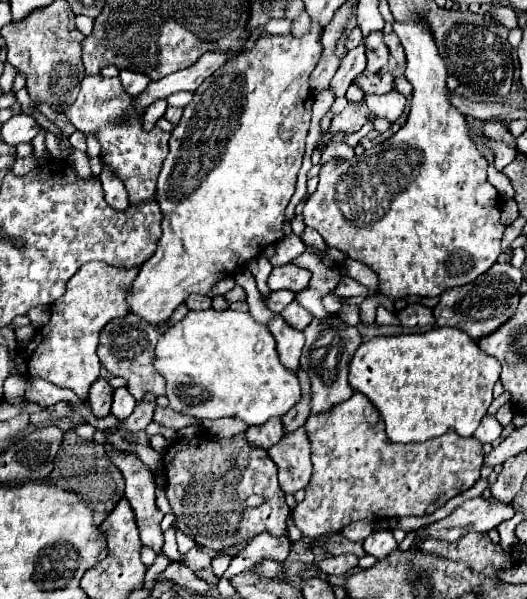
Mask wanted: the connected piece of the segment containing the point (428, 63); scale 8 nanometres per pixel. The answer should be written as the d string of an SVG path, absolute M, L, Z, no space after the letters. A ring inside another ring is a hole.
M416 19L416 21L394 21L394 33L400 37L400 43L404 47L404 53L406 53L406 79L412 83L414 91L412 91L412 109L410 109L410 115L408 115L408 121L406 125L394 135L390 137L388 141L380 143L380 145L374 145L372 149L364 151L362 155L356 155L352 157L350 161L344 161L342 165L336 165L334 161L328 161L326 165L322 165L320 169L320 183L318 183L318 189L316 193L306 201L304 205L304 223L306 227L312 227L316 229L324 243L328 247L334 247L342 253L346 253L350 259L354 261L360 261L364 265L368 265L376 275L378 275L378 293L382 293L384 297L390 297L390 299L402 299L402 297L408 297L408 295L420 295L420 297L438 297L442 295L446 289L452 289L452 287L460 287L460 285L466 285L470 281L474 281L476 277L480 277L482 273L486 273L498 259L500 255L500 237L504 233L504 225L500 223L500 211L502 211L502 201L500 201L500 195L498 191L490 185L490 181L486 179L486 169L488 169L488 161L478 153L478 149L474 147L470 135L468 135L468 121L466 117L454 109L450 103L448 103L448 89L446 89L446 77L448 77L448 71L446 71L446 65L444 65L444 59L442 55L438 53L438 47L434 43L434 35L428 27L428 23L424 25L426 21L422 19Z

